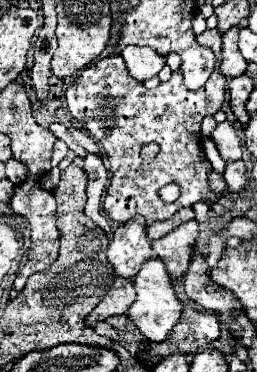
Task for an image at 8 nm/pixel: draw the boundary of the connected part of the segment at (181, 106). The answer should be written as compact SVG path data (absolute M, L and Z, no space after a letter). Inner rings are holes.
M205 30L197 36L197 42L213 50L217 68L213 70L207 84L195 92L183 86L181 70L173 72L169 82L161 82L157 88L147 90L141 82L129 76L119 54L101 58L85 68L65 92L69 112L83 126L83 130L95 138L109 160L111 178L103 206L109 218L115 222L123 224L133 216L143 216L149 226L155 220L167 220L179 208L193 206L199 200L219 200L209 190L207 176L211 164L201 150L201 120L205 116L213 116L225 100L227 78L219 70L219 30ZM147 142L157 142L161 146L161 152L153 160L143 160L139 156L141 146ZM169 182L177 182L181 186L181 200L175 204L167 204L159 196L159 190Z

